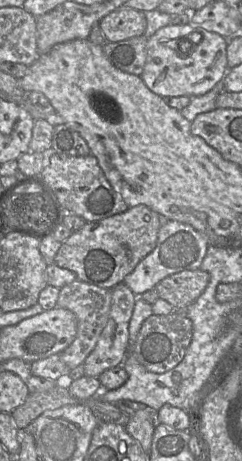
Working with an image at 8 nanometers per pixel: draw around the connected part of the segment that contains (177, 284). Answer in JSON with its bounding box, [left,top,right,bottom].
[155,269,209,309]

